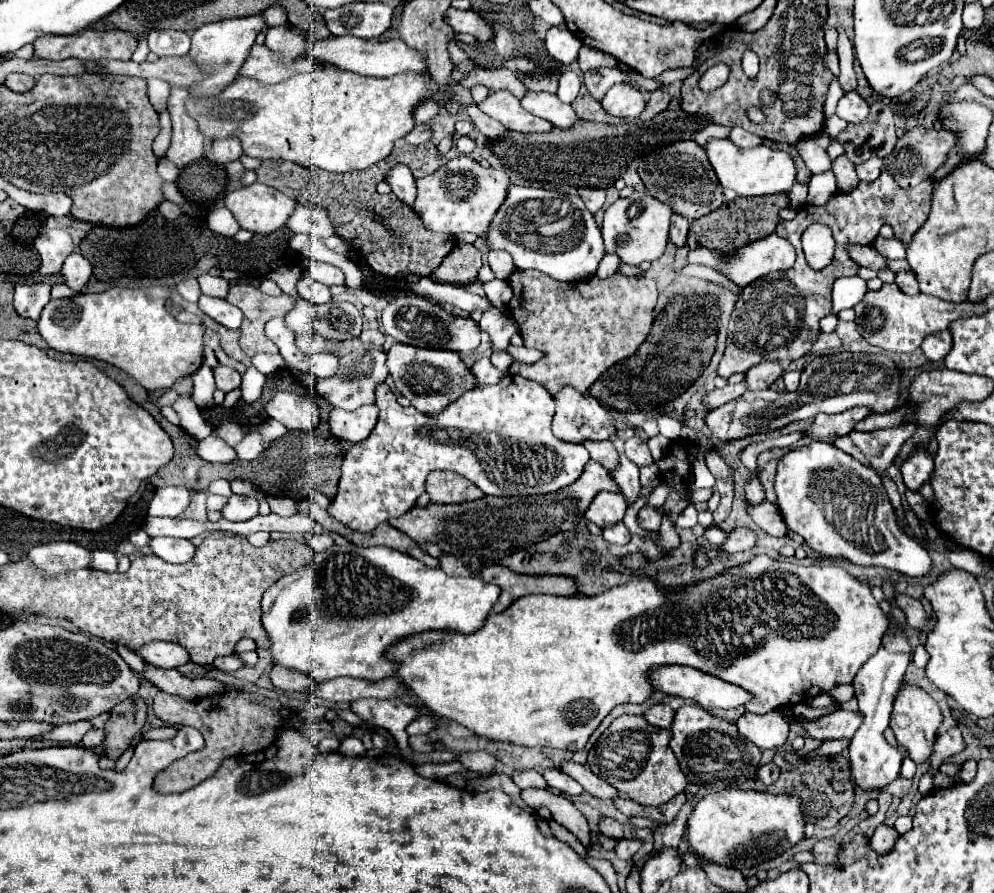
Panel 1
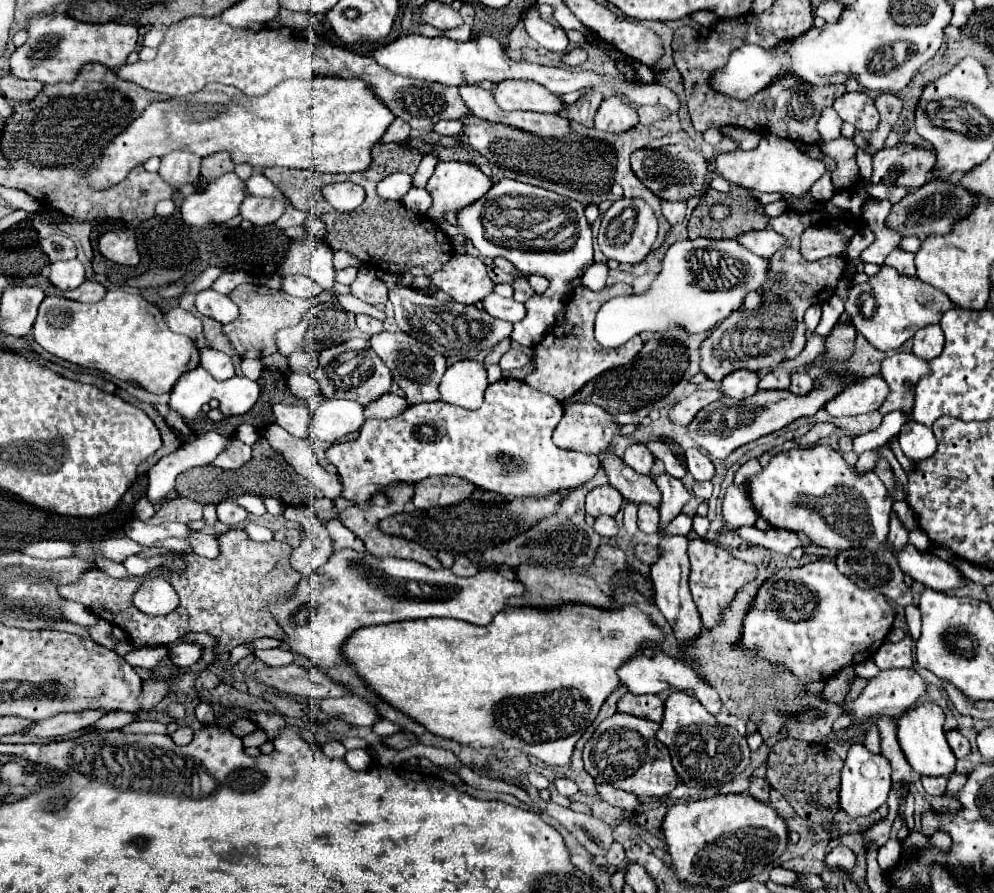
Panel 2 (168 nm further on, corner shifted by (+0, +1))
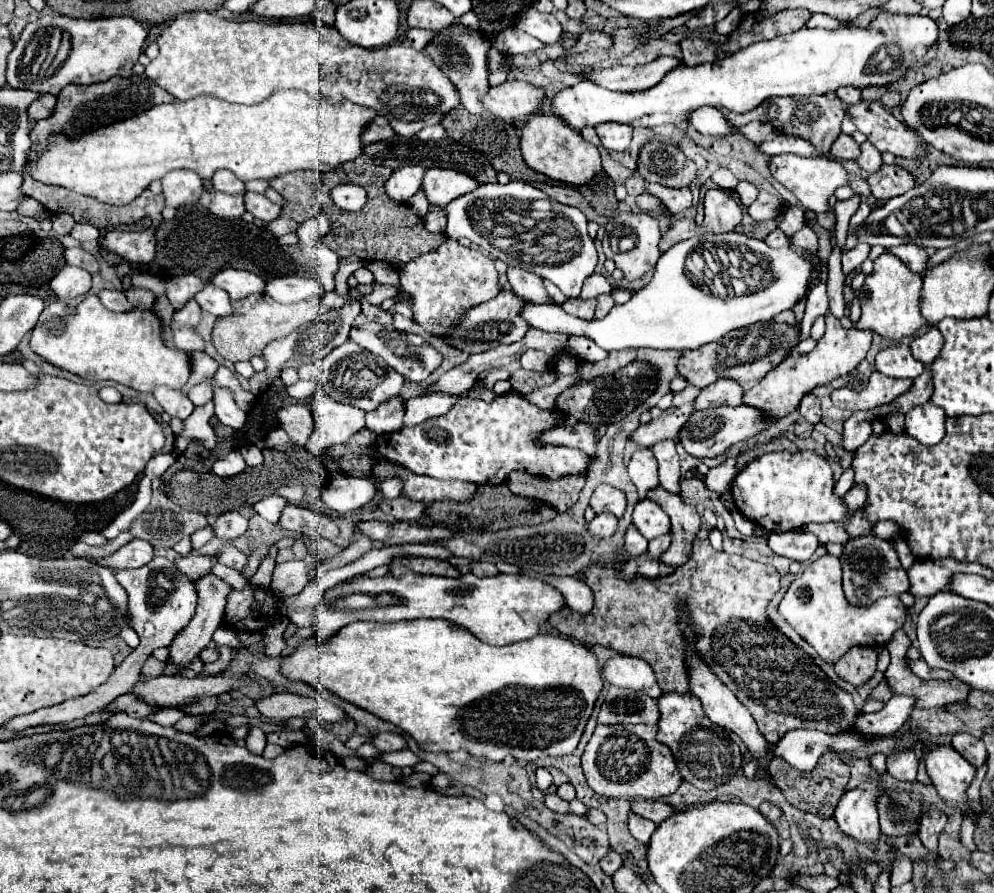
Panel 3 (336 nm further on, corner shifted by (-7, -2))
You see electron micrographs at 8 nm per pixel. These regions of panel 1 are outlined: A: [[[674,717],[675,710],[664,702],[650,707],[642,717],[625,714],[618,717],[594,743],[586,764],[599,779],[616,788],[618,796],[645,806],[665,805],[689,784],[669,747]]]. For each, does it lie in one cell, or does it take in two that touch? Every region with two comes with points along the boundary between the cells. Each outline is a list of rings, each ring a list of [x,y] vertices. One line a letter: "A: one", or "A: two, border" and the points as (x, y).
A: two, border (643, 715), (654, 726), (670, 729)

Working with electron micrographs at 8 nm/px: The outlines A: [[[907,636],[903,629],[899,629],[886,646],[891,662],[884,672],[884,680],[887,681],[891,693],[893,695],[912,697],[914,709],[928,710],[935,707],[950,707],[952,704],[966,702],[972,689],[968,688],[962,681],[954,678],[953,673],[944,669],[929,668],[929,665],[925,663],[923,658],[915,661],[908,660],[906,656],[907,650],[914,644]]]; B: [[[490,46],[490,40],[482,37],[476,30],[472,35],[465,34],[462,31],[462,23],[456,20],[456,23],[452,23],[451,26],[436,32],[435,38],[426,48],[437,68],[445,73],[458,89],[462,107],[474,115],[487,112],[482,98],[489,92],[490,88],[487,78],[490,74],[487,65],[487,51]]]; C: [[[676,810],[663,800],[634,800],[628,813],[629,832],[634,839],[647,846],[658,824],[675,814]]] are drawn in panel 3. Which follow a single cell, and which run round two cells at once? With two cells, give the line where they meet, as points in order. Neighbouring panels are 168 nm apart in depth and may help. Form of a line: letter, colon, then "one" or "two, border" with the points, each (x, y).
A: two, border (908, 660), (908, 665), (920, 678), (947, 681), (954, 679)
B: one
C: two, border (631, 812), (648, 818), (657, 824)

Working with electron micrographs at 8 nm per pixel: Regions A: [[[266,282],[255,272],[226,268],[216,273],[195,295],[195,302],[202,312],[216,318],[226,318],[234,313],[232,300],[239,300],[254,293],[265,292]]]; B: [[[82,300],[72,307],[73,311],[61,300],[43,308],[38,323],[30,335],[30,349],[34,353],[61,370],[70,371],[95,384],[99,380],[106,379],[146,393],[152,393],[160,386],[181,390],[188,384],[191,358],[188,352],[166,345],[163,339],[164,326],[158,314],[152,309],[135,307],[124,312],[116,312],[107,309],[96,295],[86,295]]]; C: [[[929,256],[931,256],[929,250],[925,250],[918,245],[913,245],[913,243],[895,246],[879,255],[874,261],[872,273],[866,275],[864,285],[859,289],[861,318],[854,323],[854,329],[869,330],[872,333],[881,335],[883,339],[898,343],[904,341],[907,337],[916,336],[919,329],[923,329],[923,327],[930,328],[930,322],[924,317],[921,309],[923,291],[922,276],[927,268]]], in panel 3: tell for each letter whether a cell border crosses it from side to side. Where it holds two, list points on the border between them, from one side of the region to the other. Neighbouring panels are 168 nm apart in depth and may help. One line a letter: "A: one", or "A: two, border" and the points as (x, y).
A: two, border (209, 281), (222, 288), (231, 300)
B: one
C: two, border (887, 251), (892, 252), (912, 272), (917, 272), (921, 276)

